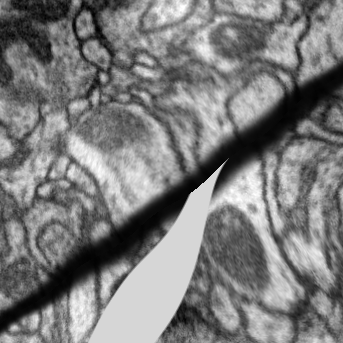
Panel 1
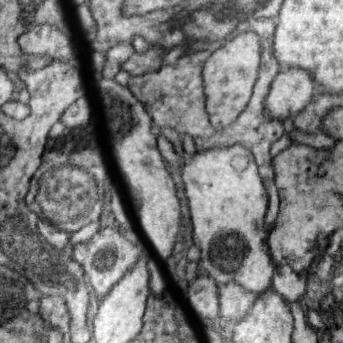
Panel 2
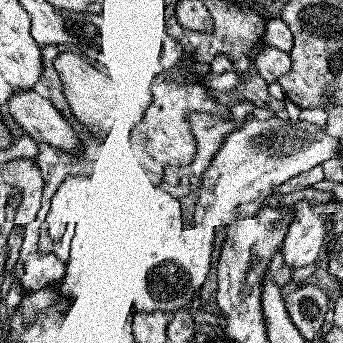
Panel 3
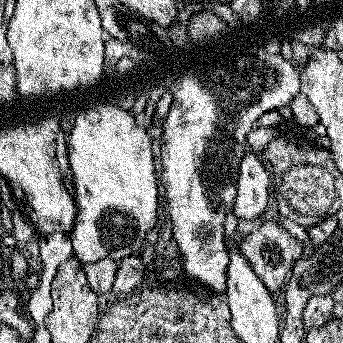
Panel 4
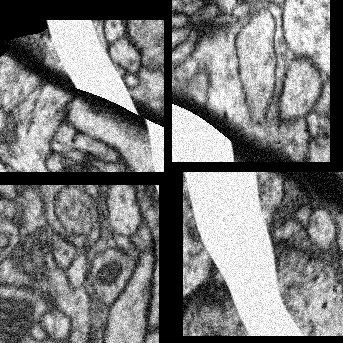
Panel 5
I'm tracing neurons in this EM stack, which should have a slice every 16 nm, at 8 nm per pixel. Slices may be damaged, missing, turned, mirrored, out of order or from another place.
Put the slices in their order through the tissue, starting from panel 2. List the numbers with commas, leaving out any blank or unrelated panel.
2, 4, 5, 1, 3

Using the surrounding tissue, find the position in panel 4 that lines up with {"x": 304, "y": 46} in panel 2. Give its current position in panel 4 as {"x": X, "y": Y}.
{"x": 74, "y": 61}

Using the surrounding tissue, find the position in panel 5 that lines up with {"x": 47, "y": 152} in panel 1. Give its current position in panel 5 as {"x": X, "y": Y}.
{"x": 42, "y": 122}

